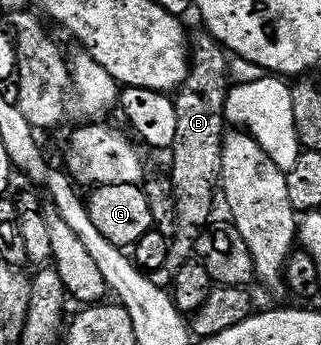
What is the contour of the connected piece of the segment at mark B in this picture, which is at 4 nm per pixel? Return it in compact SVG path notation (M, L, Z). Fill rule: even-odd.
M209 32L193 35L192 57L189 59L190 71L187 74L186 82L176 91L174 107L176 108L176 140L172 147L174 154L174 195L178 201L176 208L176 236L169 239L170 251L164 264L152 274L157 286L167 288L173 287L180 268L188 264L190 259L195 257L198 249L198 241L207 226L211 225L214 214L214 194L219 193L220 179L222 176L222 139L228 133L226 121L226 97L230 94L232 75L230 72L230 58L221 42L216 41Z

